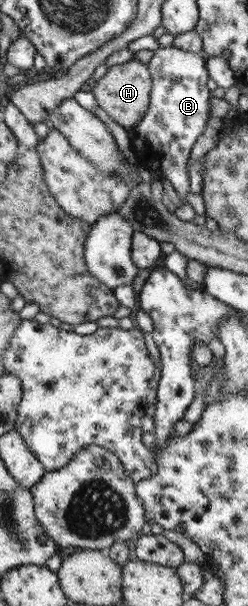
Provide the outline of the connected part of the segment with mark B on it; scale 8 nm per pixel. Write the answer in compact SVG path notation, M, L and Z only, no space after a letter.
M169 46L159 47L152 54L146 64L151 78L149 104L141 120L127 129L129 144L137 160L136 167L143 166L155 173L158 179L165 178L179 198L186 198L189 181L185 166L189 150L197 136L203 132L209 120L209 111L214 109L210 108L210 91L205 85L209 76L205 60L197 53Z

